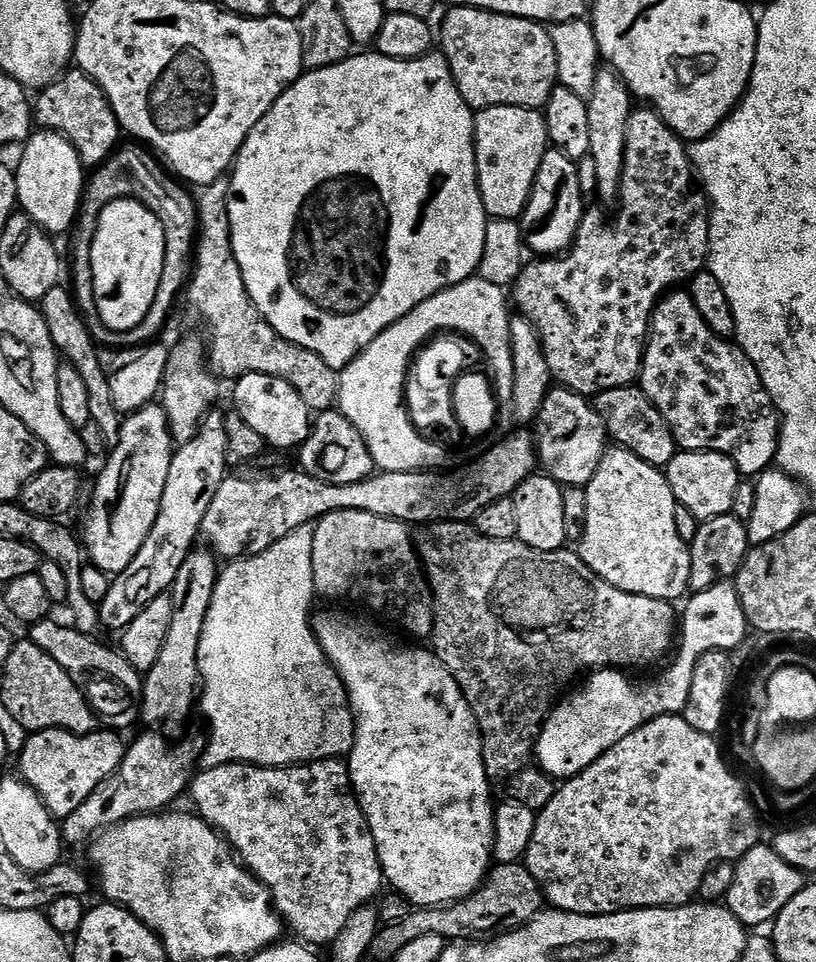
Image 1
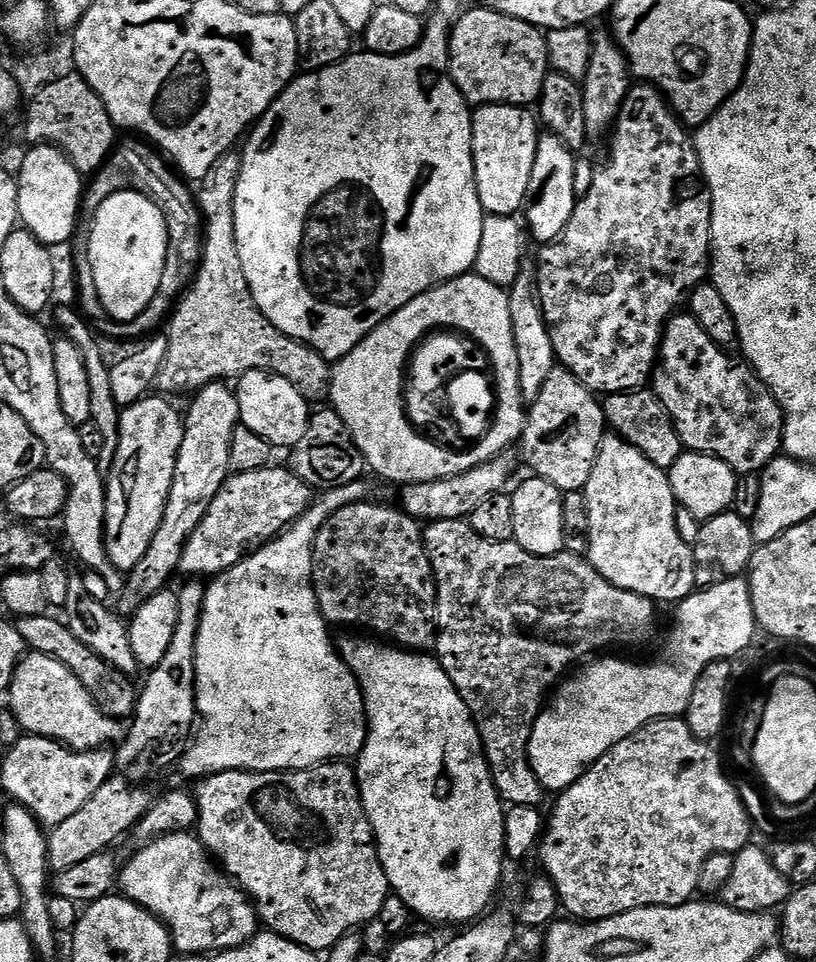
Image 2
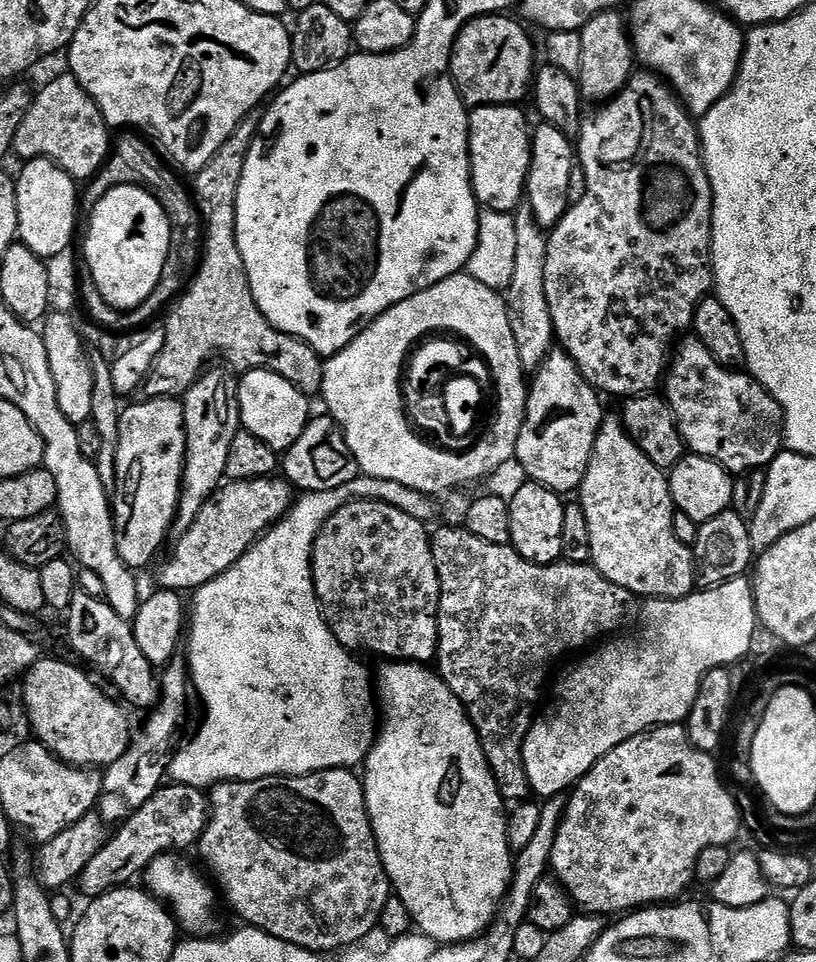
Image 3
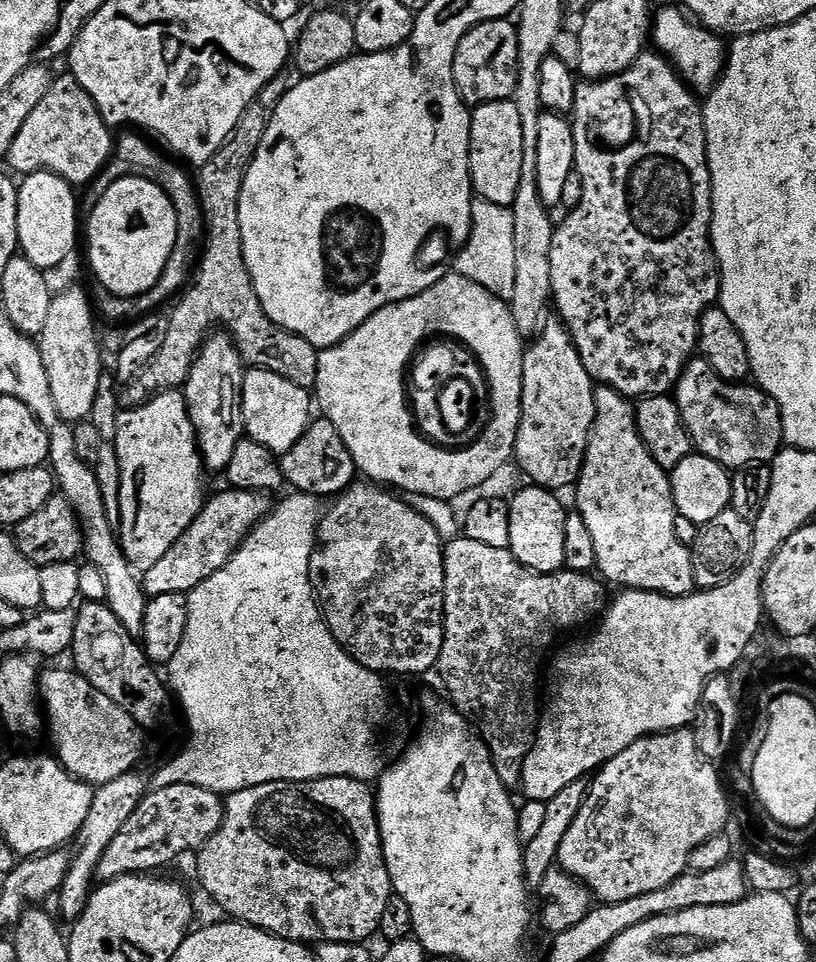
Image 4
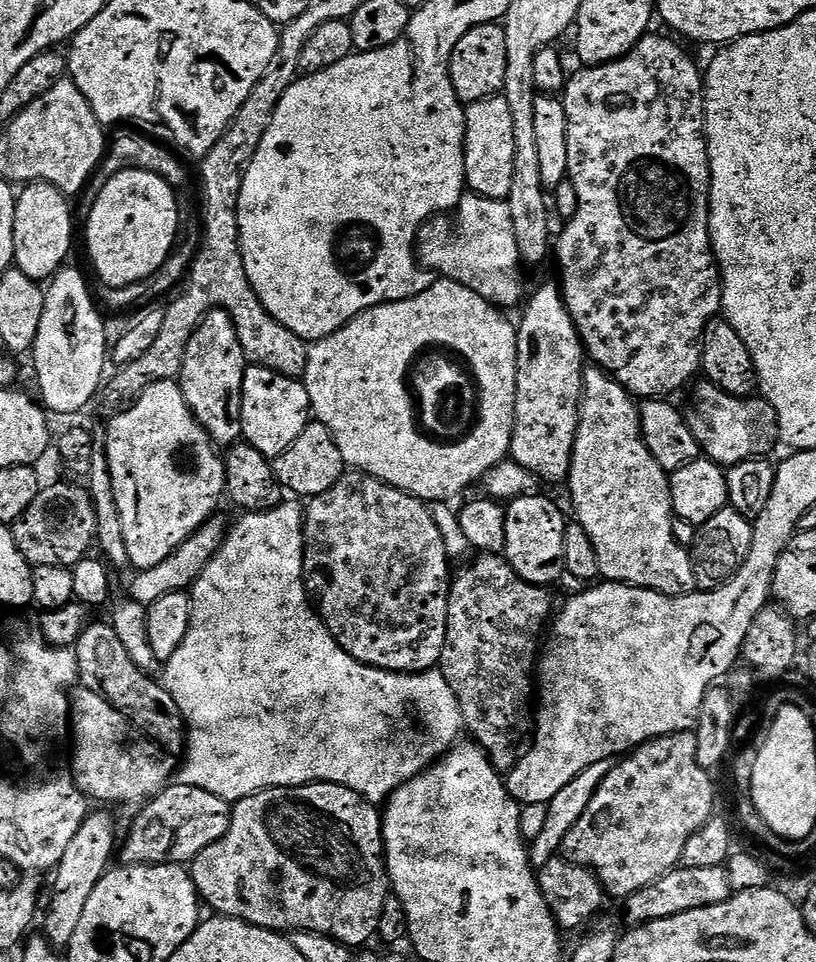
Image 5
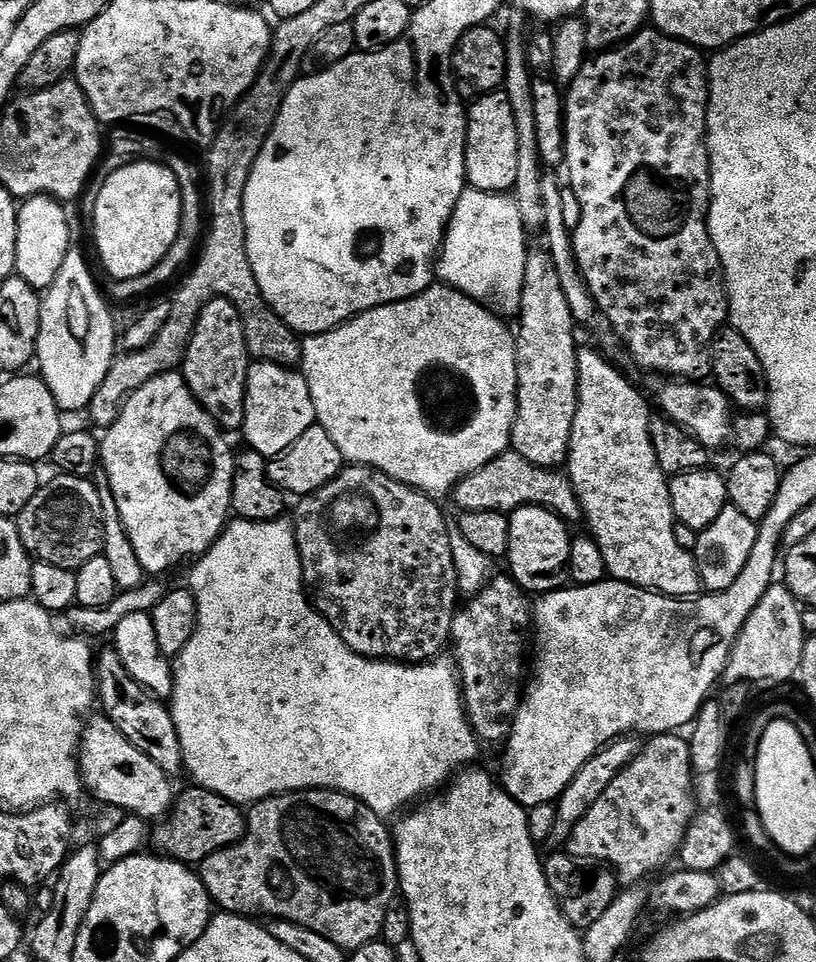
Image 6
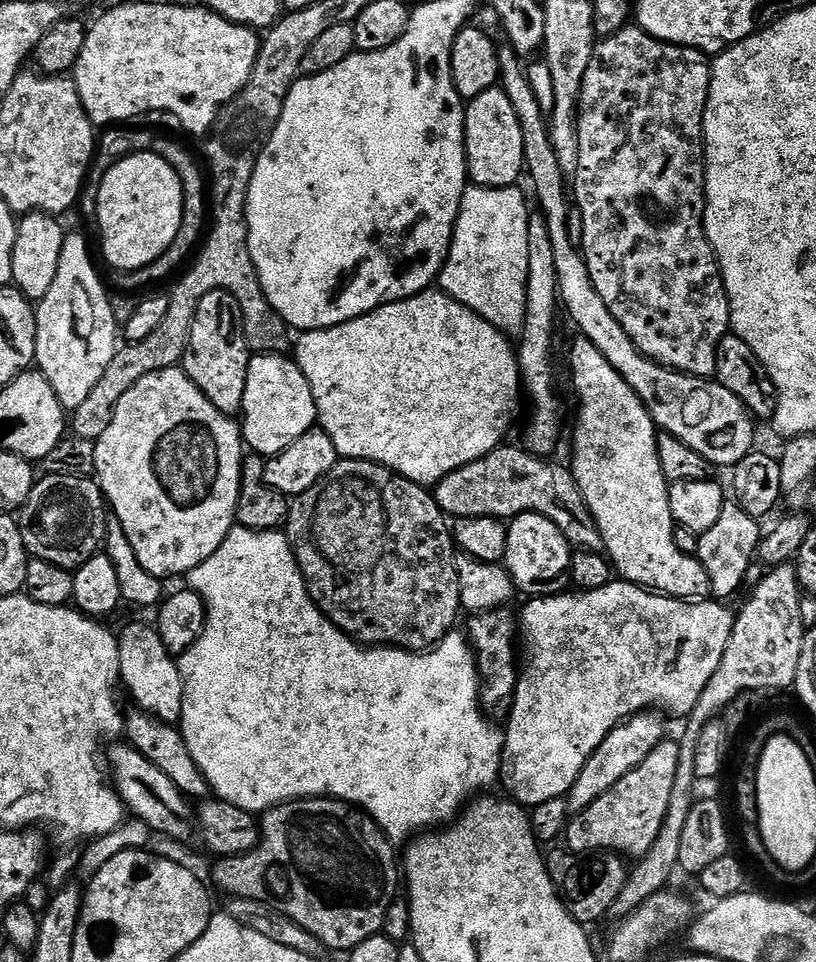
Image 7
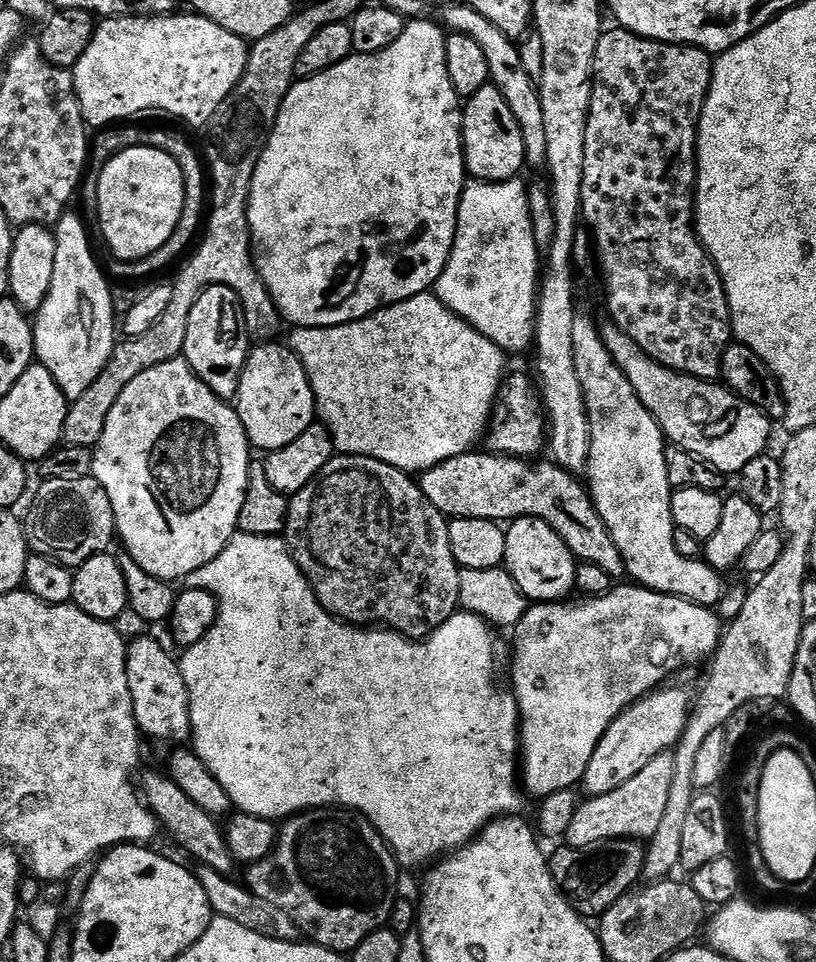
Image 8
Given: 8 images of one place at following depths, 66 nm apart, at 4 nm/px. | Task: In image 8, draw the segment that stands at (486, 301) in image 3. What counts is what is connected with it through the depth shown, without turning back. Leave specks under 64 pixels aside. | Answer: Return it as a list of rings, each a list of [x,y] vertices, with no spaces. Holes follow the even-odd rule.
[[[431,291],[418,294],[409,300],[403,300],[397,304],[389,304],[388,307],[372,313],[371,316],[355,320],[342,326],[333,328],[297,328],[293,327],[290,347],[292,353],[302,362],[302,366],[308,375],[308,381],[312,392],[316,396],[316,407],[319,419],[332,436],[332,443],[337,453],[346,456],[369,456],[378,462],[386,462],[390,466],[400,468],[409,474],[425,472],[427,468],[438,466],[452,458],[458,458],[464,452],[471,452],[476,444],[485,439],[486,433],[492,423],[496,405],[502,395],[502,385],[506,379],[504,372],[504,359],[506,353],[490,338],[486,338],[474,326],[470,326],[458,314],[451,312]]]

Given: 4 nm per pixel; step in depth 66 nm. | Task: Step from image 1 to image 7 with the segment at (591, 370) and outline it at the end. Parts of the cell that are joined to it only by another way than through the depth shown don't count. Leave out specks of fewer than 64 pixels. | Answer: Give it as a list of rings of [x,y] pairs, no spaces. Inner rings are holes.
[[[639,26],[626,27],[623,31],[616,33],[615,36],[597,43],[596,53],[592,55],[592,61],[586,70],[584,81],[580,87],[580,103],[576,120],[576,128],[578,130],[578,166],[574,173],[574,179],[576,179],[576,184],[574,180],[574,204],[582,214],[582,230],[584,231],[582,251],[584,261],[586,262],[586,270],[590,270],[590,282],[594,282],[594,290],[598,290],[598,294],[602,294],[602,302],[606,302],[610,314],[614,314],[614,318],[618,318],[622,330],[626,330],[626,334],[630,334],[630,338],[638,346],[638,350],[643,356],[648,356],[655,364],[663,364],[665,368],[675,368],[677,372],[685,372],[691,376],[702,376],[705,378],[712,378],[716,375],[718,346],[722,342],[722,338],[729,335],[732,322],[732,311],[728,305],[728,291],[724,289],[724,275],[720,272],[720,262],[716,258],[716,251],[712,248],[710,233],[704,228],[704,111],[706,110],[711,81],[712,65],[709,57],[701,52],[699,48],[684,48],[680,44],[668,44],[665,40],[654,38],[649,32],[644,31]]]

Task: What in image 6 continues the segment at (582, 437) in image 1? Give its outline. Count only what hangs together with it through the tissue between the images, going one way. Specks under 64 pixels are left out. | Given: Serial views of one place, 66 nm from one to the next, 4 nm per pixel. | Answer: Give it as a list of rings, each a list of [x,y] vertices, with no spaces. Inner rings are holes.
[[[529,247],[519,320],[520,329],[517,327],[514,332],[518,386],[510,448],[522,454],[526,462],[534,462],[534,466],[560,470],[568,462],[574,414],[578,410],[578,343],[575,336],[578,325],[547,247]]]

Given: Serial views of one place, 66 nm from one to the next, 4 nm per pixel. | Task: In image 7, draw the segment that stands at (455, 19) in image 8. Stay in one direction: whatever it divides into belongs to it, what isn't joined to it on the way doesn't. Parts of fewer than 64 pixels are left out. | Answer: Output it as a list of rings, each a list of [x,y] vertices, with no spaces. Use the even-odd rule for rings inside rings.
[[[510,46],[500,48],[500,74],[502,87],[510,98],[510,106],[514,106],[514,114],[518,114],[518,122],[522,126],[522,142],[524,143],[524,166],[527,175],[532,175],[532,184],[536,187],[536,196],[540,199],[542,215],[548,222],[568,220],[570,211],[570,184],[566,174],[554,154],[552,139],[548,133],[550,120],[540,108],[538,98],[534,98],[534,90],[530,90],[530,82],[521,57],[516,55]],[[521,64],[521,65],[520,65]]]

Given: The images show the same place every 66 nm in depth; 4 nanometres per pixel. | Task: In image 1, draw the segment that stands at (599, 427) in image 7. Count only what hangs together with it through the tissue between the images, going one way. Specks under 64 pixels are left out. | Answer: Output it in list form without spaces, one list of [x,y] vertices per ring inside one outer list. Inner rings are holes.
[[[612,446],[605,451],[594,478],[586,487],[586,526],[584,536],[578,542],[578,555],[586,562],[586,566],[610,582],[610,586],[630,594],[676,602],[683,592],[687,593],[692,550],[689,544],[678,538],[678,525],[674,523],[677,502],[674,490],[670,490],[667,475],[650,462],[638,458],[638,454]]]

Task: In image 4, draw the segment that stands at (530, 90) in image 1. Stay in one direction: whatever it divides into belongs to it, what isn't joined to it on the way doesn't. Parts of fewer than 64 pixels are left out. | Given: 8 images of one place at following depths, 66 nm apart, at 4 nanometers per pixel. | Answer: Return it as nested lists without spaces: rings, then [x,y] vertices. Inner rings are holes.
[[[511,19],[487,20],[466,33],[462,42],[458,42],[458,50],[454,54],[454,82],[460,97],[469,106],[515,97],[518,82],[518,34],[516,24]]]

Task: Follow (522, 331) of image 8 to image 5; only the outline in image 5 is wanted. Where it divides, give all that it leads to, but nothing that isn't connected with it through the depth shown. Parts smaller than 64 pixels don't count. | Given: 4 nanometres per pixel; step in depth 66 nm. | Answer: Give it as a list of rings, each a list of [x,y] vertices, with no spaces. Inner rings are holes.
[[[465,194],[460,199],[455,216],[456,237],[452,244],[440,244],[440,228],[436,222],[424,225],[423,236],[418,244],[419,263],[427,271],[439,274],[443,279],[453,280],[474,290],[474,294],[486,298],[486,302],[495,304],[501,310],[509,310],[516,303],[519,305],[525,292],[520,285],[521,262],[518,242],[514,240],[514,218],[510,218],[507,203],[485,196]]]

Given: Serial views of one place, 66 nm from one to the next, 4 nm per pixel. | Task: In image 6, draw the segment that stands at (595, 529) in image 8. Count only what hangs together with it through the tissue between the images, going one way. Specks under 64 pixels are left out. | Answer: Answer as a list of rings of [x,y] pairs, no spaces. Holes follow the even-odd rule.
[[[511,450],[494,458],[494,462],[482,466],[480,470],[474,470],[466,478],[459,480],[450,496],[451,499],[456,499],[457,509],[460,512],[494,510],[511,514],[515,508],[536,504],[539,508],[551,508],[569,526],[575,526],[576,523],[584,520],[584,511],[580,505],[578,494],[574,490],[572,481],[563,471],[534,466],[534,462],[526,462],[526,458],[522,458],[522,454]]]

